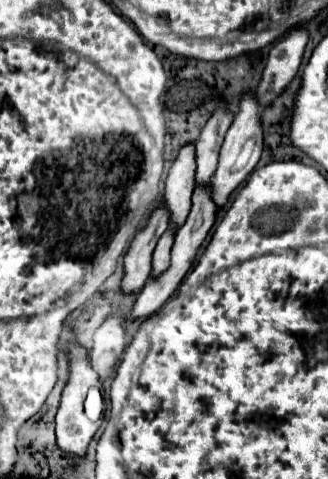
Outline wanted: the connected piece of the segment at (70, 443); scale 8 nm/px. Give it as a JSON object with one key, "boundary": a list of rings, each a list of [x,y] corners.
{"boundary":[[[72,342],[72,346],[70,346],[70,380],[62,392],[62,402],[60,402],[60,408],[56,414],[56,444],[64,454],[68,454],[72,458],[84,458],[86,456],[88,444],[94,438],[96,430],[100,428],[98,422],[92,422],[84,414],[84,400],[86,400],[86,394],[92,386],[102,388],[98,374],[94,374],[94,370],[90,368],[88,352],[84,348],[80,348],[76,342]]]}

